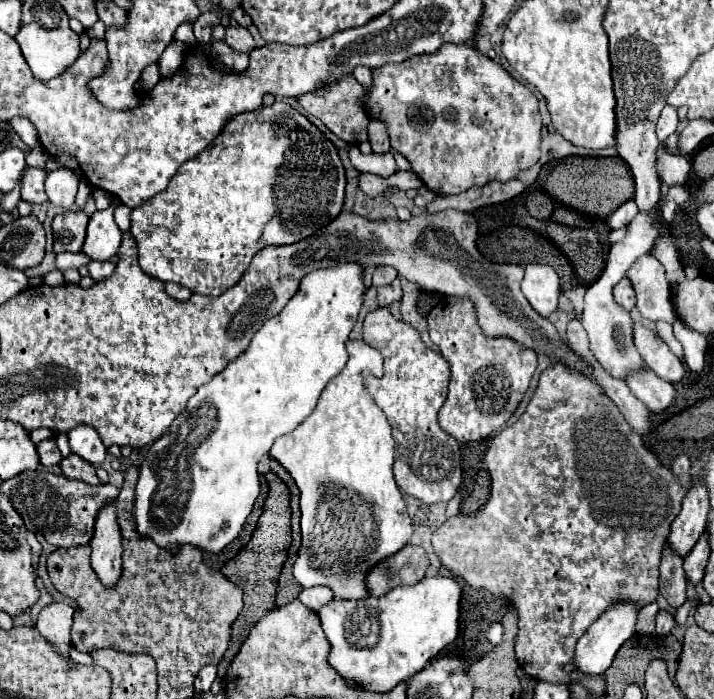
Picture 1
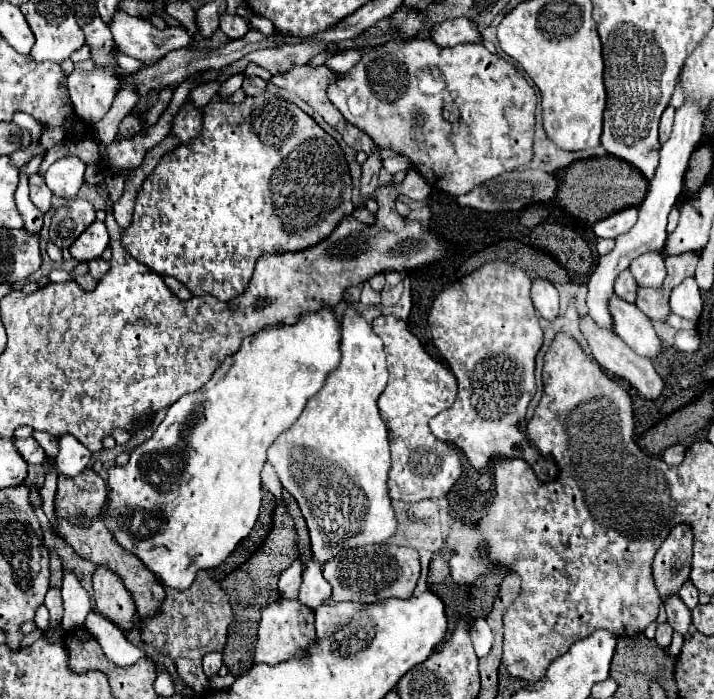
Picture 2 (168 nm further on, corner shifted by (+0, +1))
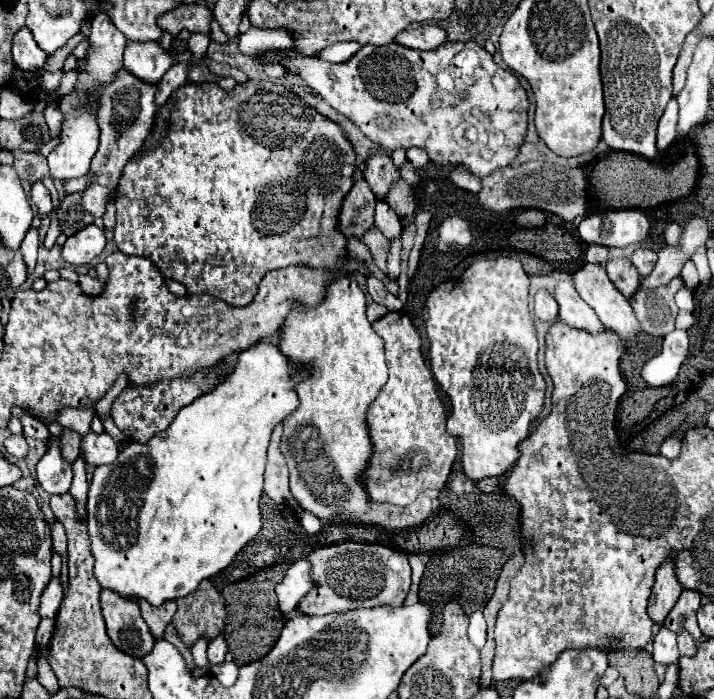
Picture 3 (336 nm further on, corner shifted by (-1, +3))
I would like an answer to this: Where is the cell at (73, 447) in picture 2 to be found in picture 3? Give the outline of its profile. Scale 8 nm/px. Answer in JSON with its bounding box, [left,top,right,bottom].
[36,438,72,494]

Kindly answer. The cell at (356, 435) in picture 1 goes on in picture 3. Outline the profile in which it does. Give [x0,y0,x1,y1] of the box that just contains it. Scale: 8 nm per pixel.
[278,276,388,520]

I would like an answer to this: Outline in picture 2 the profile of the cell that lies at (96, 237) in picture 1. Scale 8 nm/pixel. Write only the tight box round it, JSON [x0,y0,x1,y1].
[69,220,109,262]

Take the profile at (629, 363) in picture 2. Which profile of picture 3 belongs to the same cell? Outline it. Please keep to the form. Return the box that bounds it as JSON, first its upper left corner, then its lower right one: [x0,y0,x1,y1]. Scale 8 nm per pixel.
[554,282,602,332]

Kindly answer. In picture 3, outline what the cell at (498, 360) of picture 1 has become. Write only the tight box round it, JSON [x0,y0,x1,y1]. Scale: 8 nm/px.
[426,258,546,480]

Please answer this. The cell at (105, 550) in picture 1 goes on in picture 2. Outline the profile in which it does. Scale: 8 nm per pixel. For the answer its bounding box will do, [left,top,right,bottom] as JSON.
[93,564,137,630]

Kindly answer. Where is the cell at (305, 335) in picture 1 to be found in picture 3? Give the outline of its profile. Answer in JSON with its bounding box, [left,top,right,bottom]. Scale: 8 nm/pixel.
[86,344,306,606]

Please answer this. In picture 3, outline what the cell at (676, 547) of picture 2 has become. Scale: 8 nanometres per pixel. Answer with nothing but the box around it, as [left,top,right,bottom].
[648,560,684,626]

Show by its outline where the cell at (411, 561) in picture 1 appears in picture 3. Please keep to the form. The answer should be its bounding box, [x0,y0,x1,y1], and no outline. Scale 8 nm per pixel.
[298,542,410,616]

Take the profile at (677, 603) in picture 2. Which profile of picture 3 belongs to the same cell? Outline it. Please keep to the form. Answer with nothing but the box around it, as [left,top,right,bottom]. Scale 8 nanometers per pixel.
[678,632,696,656]

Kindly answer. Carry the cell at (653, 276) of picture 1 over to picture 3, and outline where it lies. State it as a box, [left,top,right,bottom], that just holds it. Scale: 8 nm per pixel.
[630,248,658,276]

